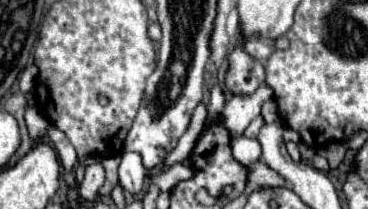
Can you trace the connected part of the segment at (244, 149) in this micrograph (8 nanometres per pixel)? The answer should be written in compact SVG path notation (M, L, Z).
M240 134L232 140L232 154L236 160L240 160L240 164L248 166L248 164L252 164L252 160L260 158L262 146L256 138L248 138L248 136Z

